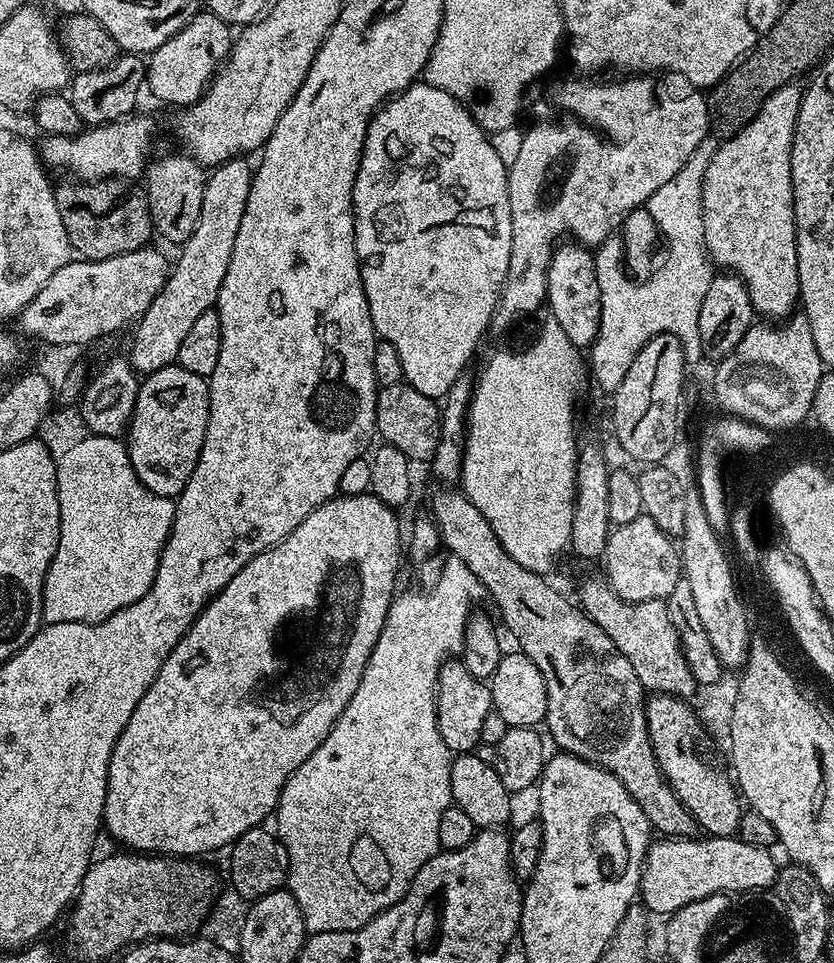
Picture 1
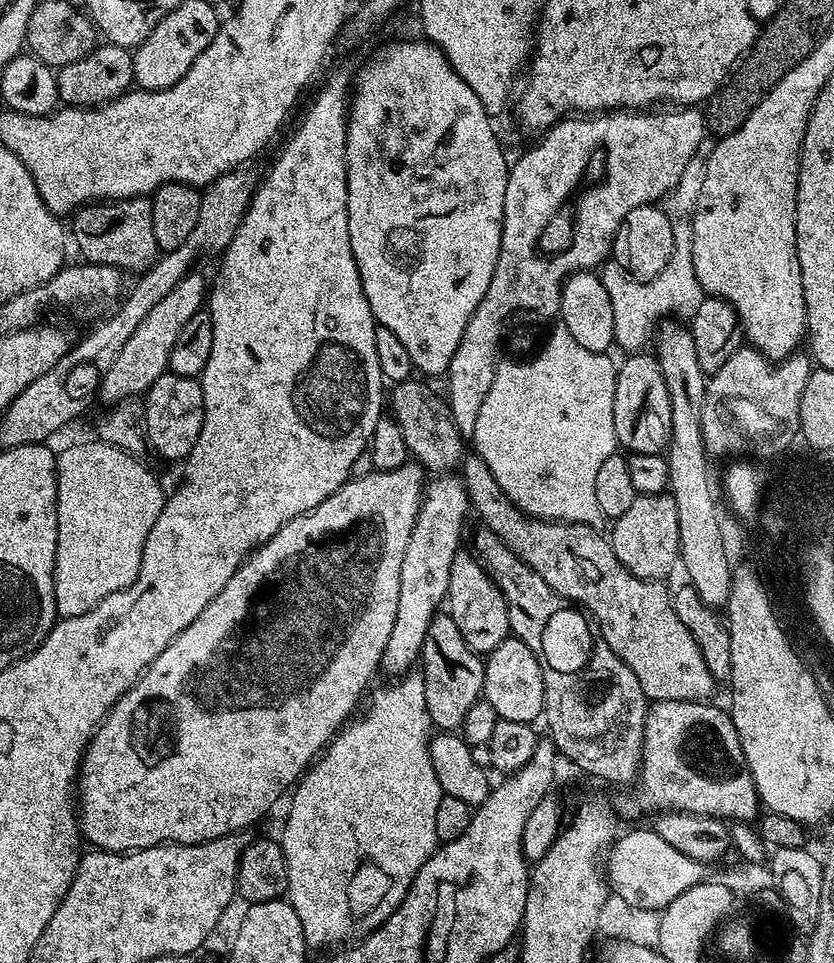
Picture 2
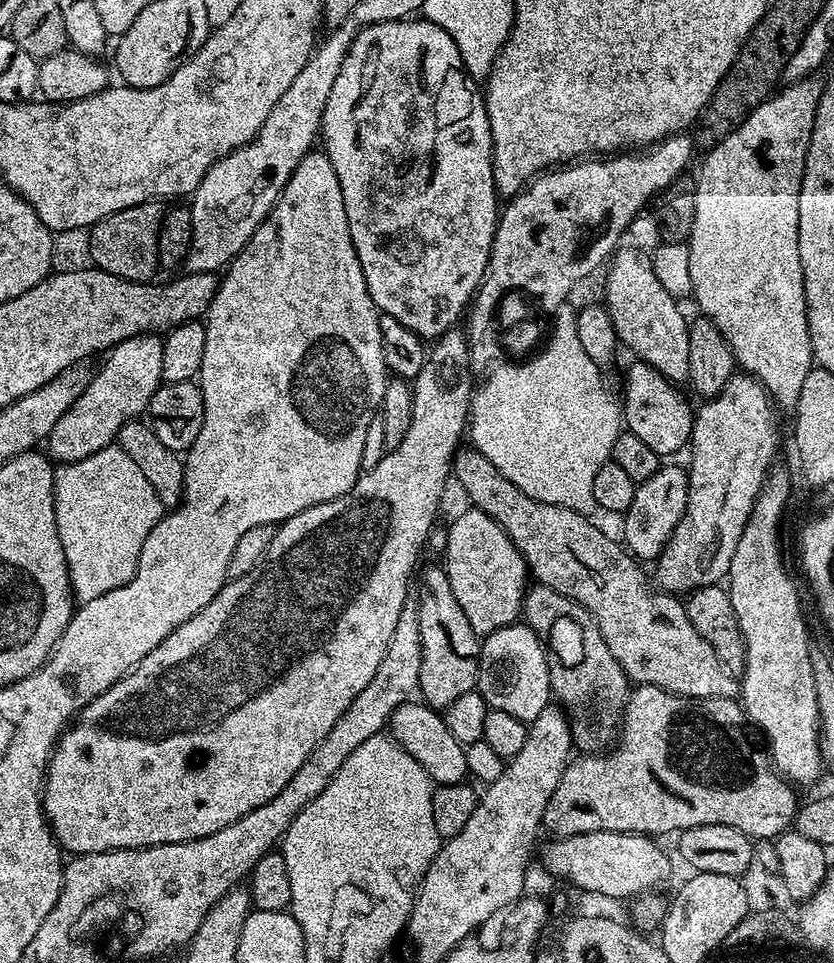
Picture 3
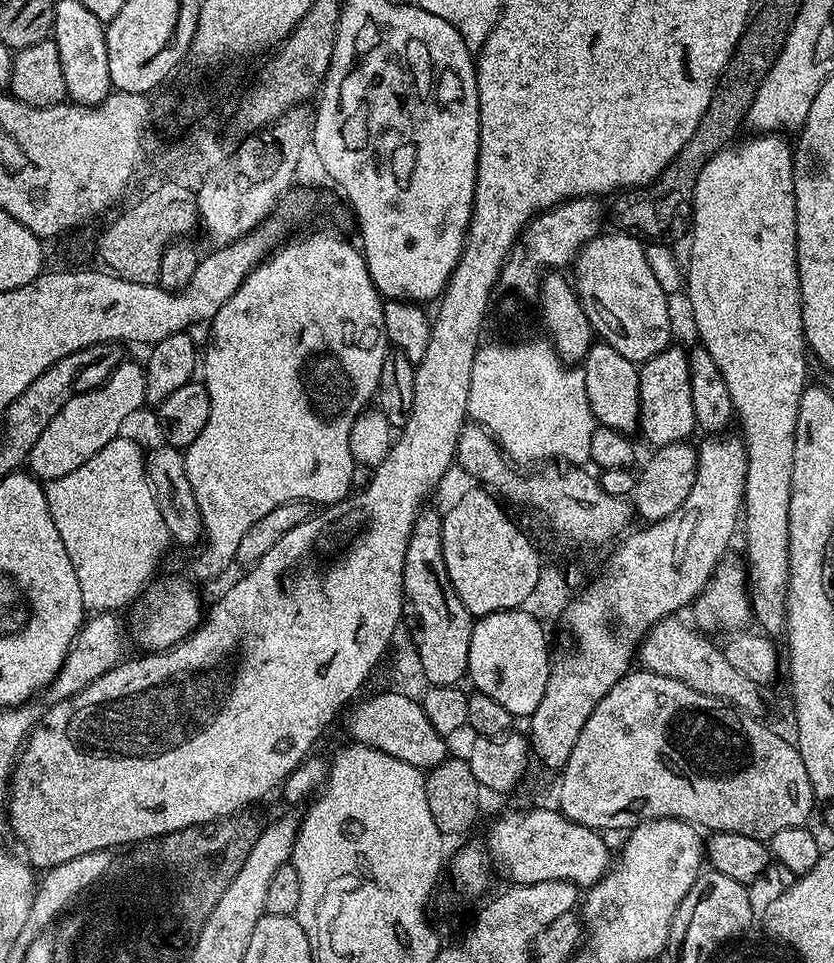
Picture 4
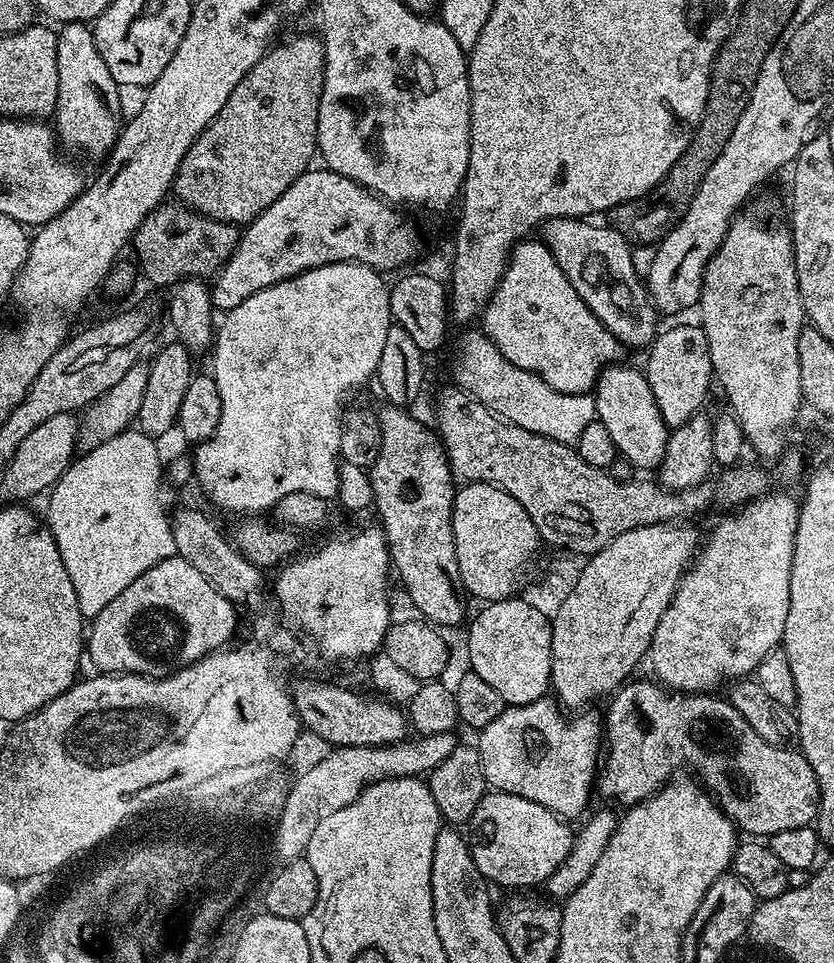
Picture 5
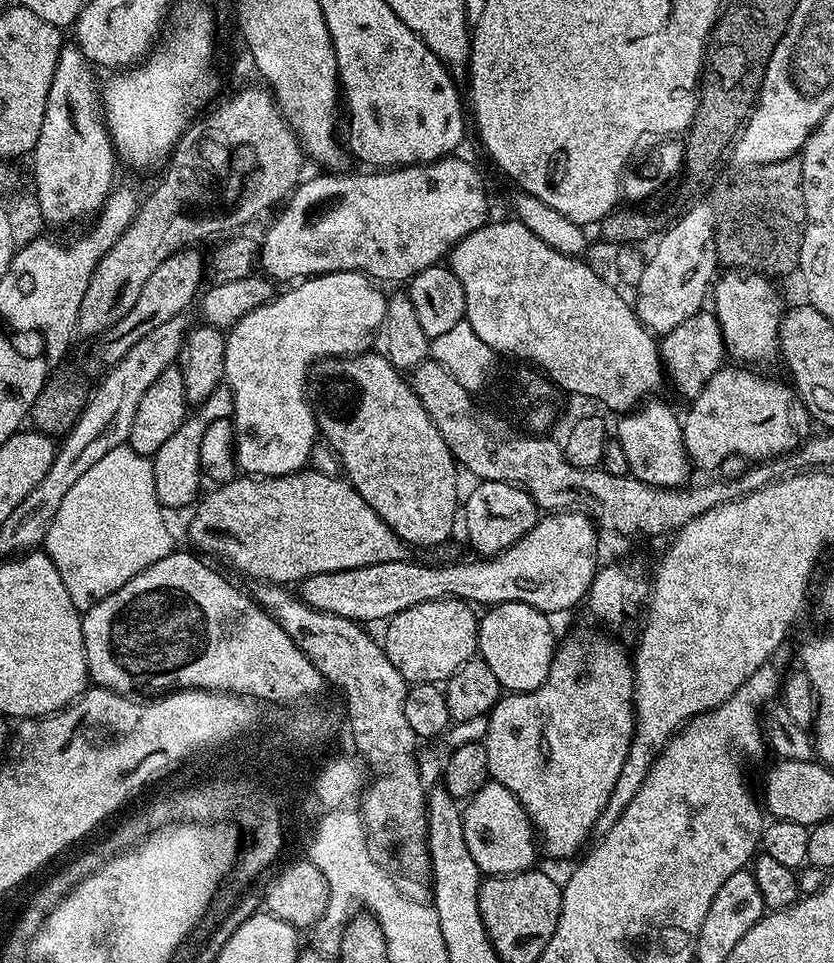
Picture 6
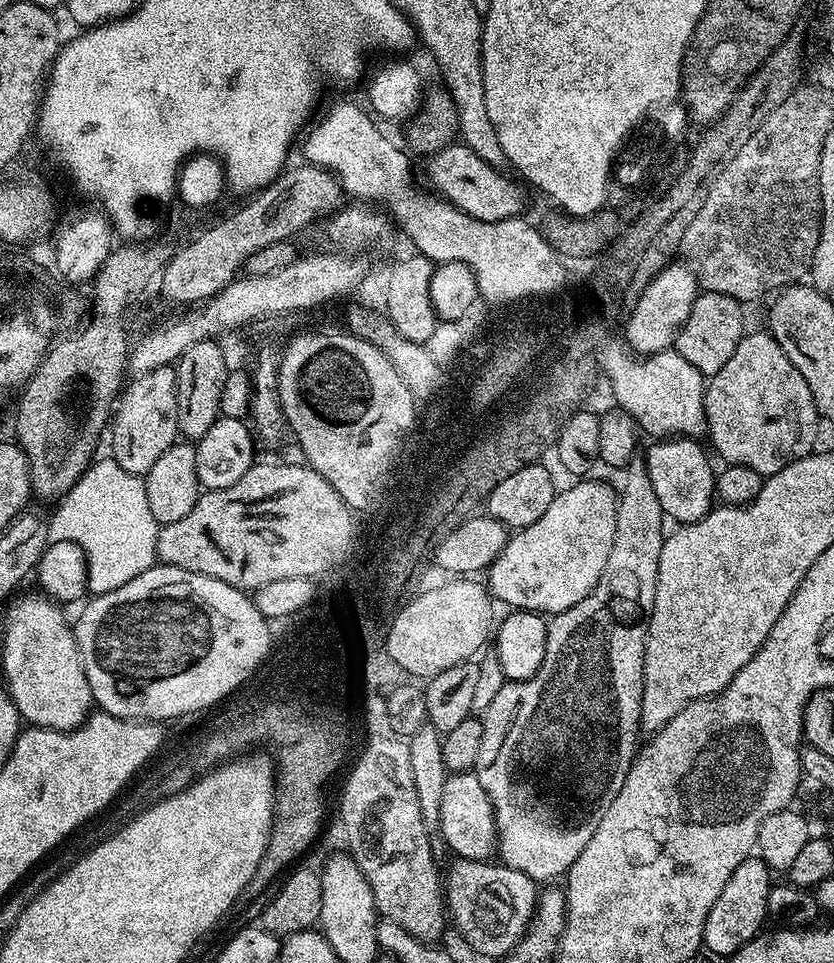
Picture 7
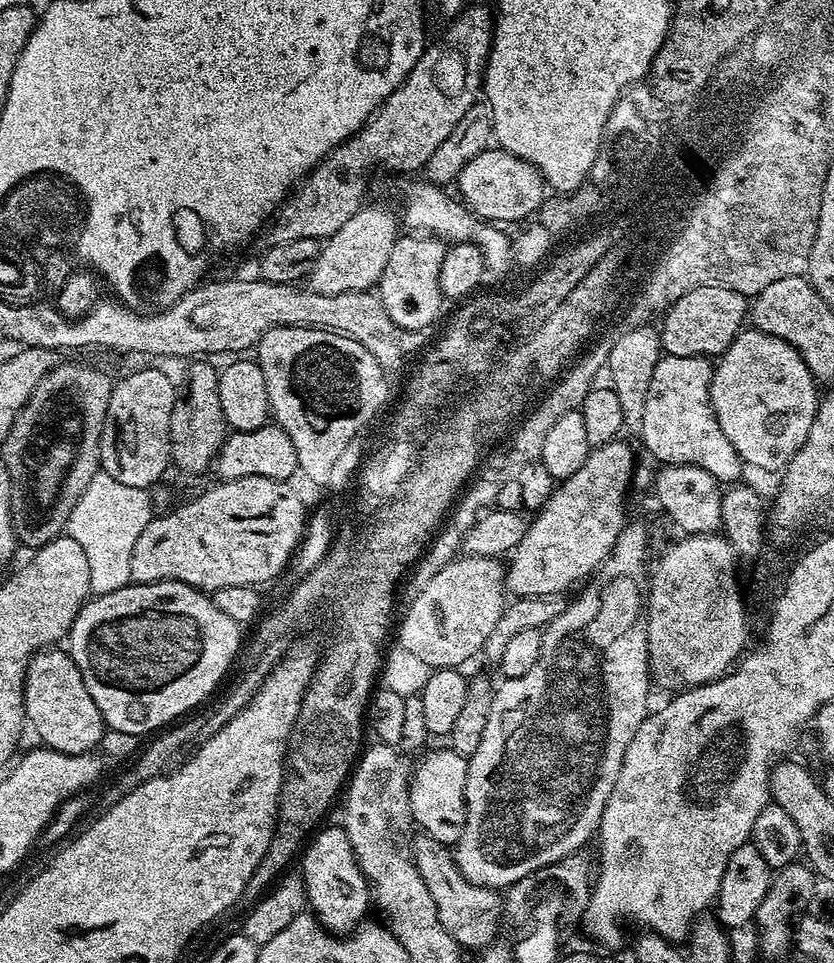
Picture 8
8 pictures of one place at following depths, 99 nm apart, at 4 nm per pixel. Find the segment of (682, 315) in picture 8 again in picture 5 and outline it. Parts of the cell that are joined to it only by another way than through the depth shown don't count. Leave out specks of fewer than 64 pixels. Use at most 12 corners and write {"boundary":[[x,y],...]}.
{"boundary":[[696,322],[663,329],[646,375],[669,429],[703,409],[714,384]]}

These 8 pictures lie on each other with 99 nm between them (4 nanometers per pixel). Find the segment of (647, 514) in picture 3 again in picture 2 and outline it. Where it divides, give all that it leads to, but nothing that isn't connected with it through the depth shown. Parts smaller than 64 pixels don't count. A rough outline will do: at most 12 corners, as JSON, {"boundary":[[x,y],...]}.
{"boundary":[[671,494],[636,495],[611,527],[632,576],[663,581],[680,558]]}

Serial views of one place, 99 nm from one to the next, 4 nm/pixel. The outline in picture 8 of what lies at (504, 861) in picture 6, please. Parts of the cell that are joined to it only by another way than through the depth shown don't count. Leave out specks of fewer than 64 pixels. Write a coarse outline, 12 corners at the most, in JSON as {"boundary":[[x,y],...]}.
{"boundary":[[425,751],[410,772],[412,819],[454,846],[468,803],[468,761]]}

